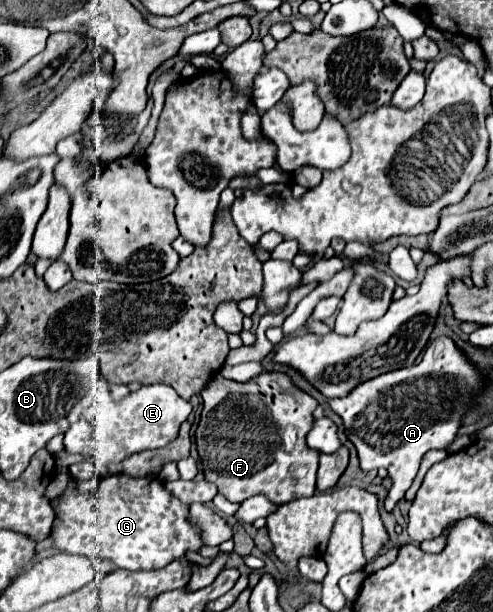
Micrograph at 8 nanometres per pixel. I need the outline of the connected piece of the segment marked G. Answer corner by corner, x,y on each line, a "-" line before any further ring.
106,476
92,496
88,496
88,486
84,482
72,480
56,512
62,522
60,526
54,526
50,534
54,538
54,548
68,554
84,554
90,560
108,558
118,568
126,570
158,570
172,560
182,558
186,550
196,552
202,546
198,530
186,520
188,506
166,492
162,480
156,476

